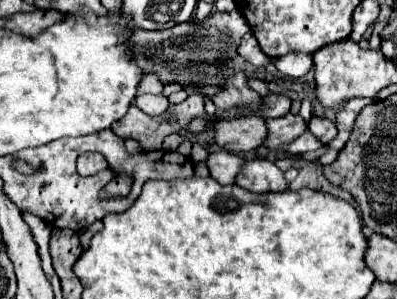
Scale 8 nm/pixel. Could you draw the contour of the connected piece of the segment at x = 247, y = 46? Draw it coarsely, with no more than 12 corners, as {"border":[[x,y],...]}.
{"border":[[246,33],[238,47],[238,55],[254,67],[270,63],[262,53],[256,37]]}

